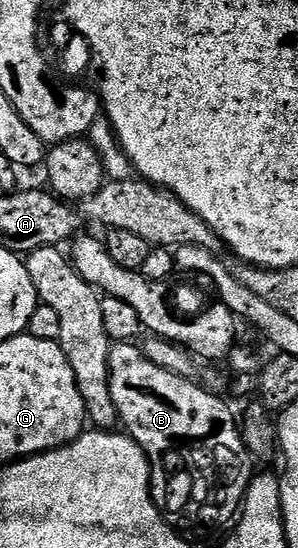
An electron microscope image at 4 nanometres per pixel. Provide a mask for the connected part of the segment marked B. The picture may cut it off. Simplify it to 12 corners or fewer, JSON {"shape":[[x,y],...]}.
{"shape":[[112,344],[122,428],[144,453],[183,461],[243,445],[210,388]]}

